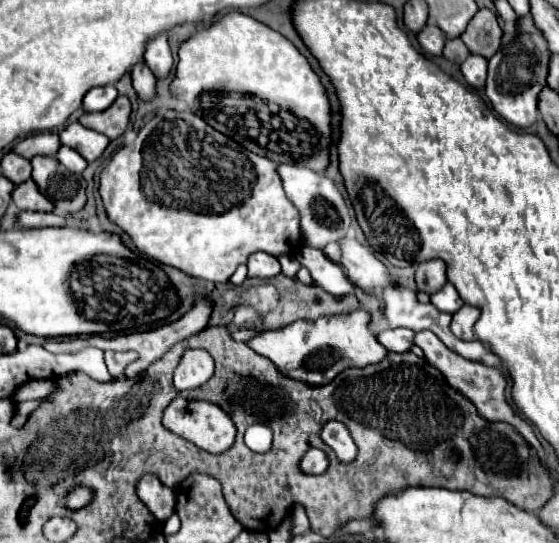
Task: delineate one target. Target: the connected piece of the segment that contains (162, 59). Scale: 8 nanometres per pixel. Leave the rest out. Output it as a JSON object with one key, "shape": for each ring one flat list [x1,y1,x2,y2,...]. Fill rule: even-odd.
{"shape":[[160,33,152,39,148,39,146,51,144,51,144,61,154,71,156,77,168,75,168,71,172,69,172,53,170,53,170,47,168,47,166,33]]}

